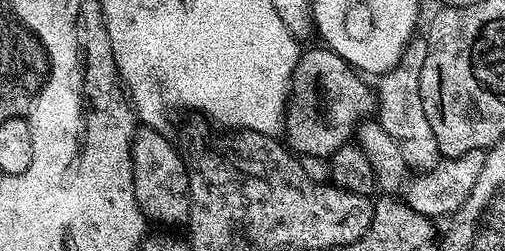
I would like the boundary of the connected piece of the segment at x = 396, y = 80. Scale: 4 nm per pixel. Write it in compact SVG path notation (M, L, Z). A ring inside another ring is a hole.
M413 38L399 61L379 76L378 86L375 88L380 127L390 135L412 173L432 171L442 158L440 146L436 140L437 128L432 127L430 117L426 117L426 105L422 101L422 89L420 88L422 65L426 65L427 52L427 38Z

